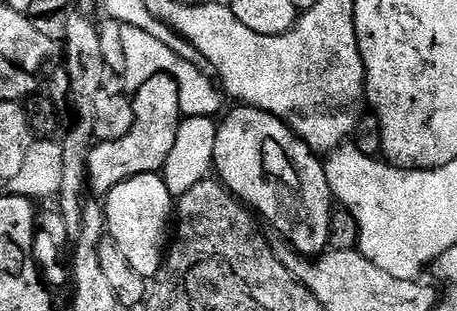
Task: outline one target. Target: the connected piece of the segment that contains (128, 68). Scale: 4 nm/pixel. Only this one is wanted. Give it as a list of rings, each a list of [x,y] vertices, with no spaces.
[[[122,25],[120,33],[125,53],[125,69],[120,76],[120,82],[127,86],[127,88],[125,87],[127,91],[136,92],[140,88],[140,84],[144,84],[144,80],[152,80],[152,76],[157,74],[167,74],[172,76],[172,80],[176,80],[176,88],[180,92],[180,108],[183,119],[190,117],[214,118],[223,113],[223,91],[220,89],[219,83],[197,61],[180,60],[180,56],[176,56],[176,52],[172,52],[172,48],[160,44],[160,40],[148,36],[148,32],[144,32],[140,28]]]

